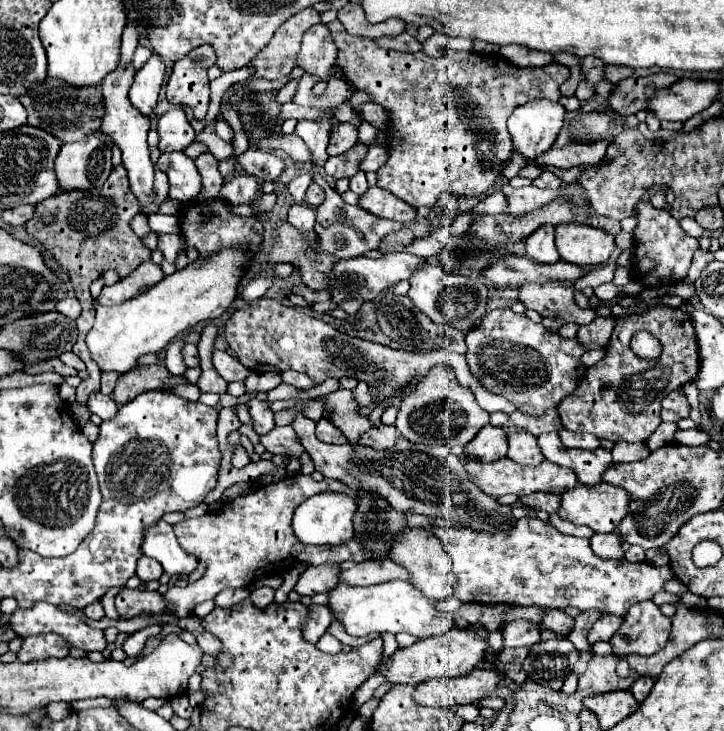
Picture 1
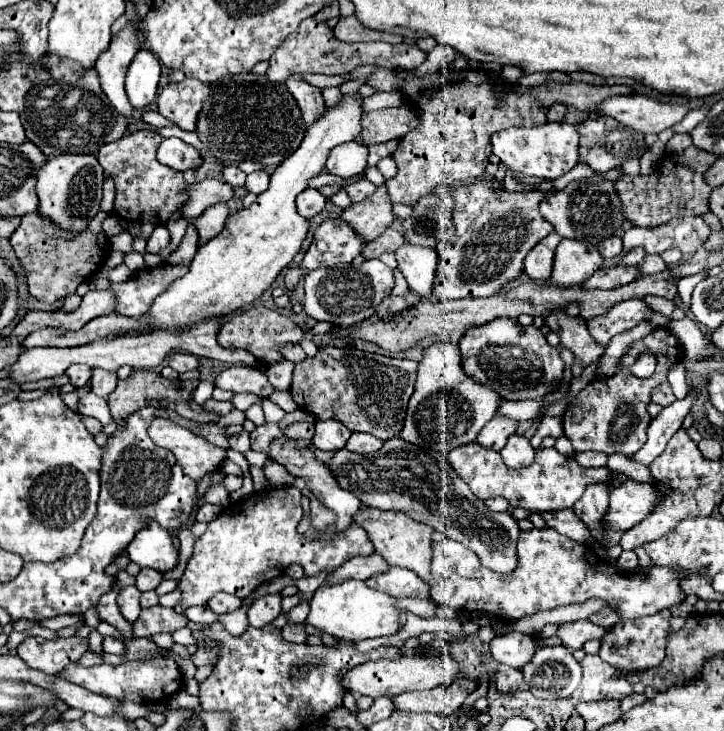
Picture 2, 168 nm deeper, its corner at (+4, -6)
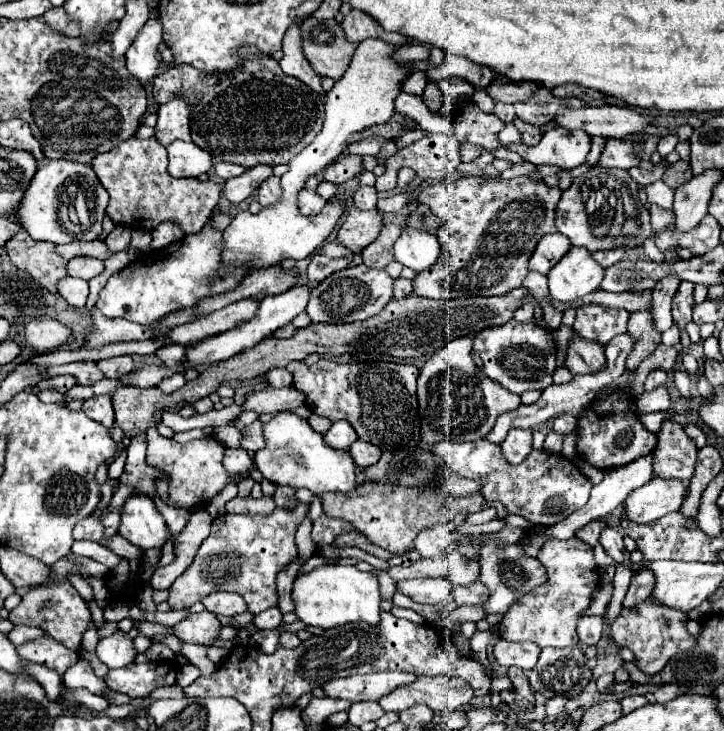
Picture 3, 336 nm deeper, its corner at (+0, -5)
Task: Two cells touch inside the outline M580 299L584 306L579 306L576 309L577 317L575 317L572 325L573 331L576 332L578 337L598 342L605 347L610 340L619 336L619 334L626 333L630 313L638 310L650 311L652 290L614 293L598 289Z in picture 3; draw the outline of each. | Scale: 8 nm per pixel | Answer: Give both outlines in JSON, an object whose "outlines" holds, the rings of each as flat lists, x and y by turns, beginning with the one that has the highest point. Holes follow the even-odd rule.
{"outlines":[[[598,289,580,299,581,304,584,305,603,305,608,308,627,310,629,313,638,310,650,311,652,290,614,293]],[[584,305,576,309,572,328,585,340,598,342,602,346,619,334,626,333,630,313,627,310,608,308,603,305]]]}

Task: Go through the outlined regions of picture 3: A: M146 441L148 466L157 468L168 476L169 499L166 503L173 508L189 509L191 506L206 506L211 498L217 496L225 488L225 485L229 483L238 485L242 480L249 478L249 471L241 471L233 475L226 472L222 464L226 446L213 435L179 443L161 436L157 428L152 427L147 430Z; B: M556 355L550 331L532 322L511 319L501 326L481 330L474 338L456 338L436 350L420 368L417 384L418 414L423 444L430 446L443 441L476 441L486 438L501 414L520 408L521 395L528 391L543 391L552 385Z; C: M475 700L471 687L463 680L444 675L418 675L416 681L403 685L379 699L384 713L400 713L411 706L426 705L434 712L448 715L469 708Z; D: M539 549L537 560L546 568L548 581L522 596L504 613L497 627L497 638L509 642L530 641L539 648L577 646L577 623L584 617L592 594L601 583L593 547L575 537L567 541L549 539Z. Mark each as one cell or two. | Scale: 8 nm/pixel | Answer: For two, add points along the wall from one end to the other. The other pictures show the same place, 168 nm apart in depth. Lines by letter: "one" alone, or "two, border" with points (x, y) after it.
A: one
B: two, border (473, 338), (470, 355), (476, 367), (486, 376), (491, 377), (511, 392), (520, 395)
C: one
D: one

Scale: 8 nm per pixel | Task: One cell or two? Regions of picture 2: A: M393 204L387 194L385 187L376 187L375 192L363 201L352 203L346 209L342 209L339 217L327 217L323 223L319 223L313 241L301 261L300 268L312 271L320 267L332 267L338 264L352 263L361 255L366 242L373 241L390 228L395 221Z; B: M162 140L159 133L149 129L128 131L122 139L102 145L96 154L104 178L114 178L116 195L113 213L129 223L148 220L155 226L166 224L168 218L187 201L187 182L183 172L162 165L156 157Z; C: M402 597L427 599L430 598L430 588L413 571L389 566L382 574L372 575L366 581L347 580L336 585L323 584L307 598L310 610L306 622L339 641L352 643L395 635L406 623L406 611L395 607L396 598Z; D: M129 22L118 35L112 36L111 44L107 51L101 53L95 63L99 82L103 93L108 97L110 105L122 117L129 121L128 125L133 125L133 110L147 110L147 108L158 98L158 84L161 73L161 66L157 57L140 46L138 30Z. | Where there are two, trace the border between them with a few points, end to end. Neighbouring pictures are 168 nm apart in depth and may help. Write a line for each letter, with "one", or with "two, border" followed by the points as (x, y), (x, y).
A: two, border (340, 215), (353, 228), (366, 241)
B: one
C: two, border (363, 582), (370, 587), (385, 590), (396, 597)
D: two, border (142, 46), (136, 51), (125, 71), (124, 90), (128, 101), (134, 108)

